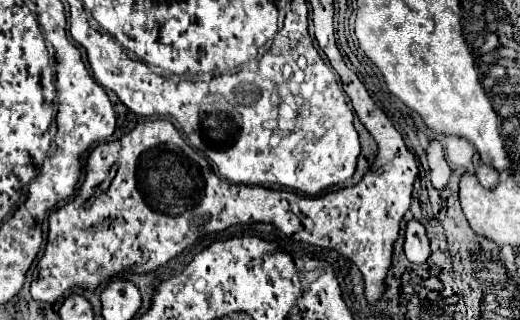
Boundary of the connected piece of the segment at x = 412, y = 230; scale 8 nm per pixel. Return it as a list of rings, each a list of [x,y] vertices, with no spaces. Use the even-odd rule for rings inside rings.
[[[415,219],[409,221],[407,229],[405,229],[405,255],[411,263],[417,263],[417,265],[427,263],[427,259],[431,255],[429,237],[425,233],[425,227]]]

